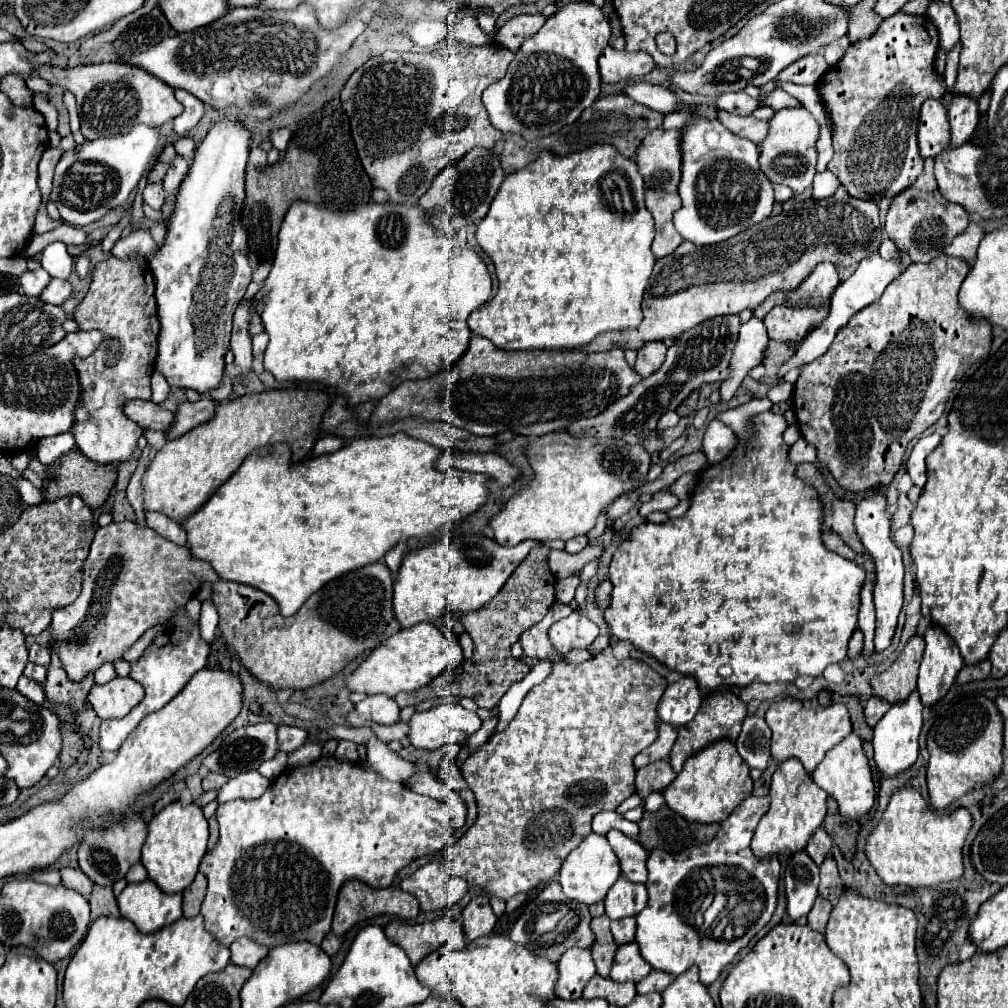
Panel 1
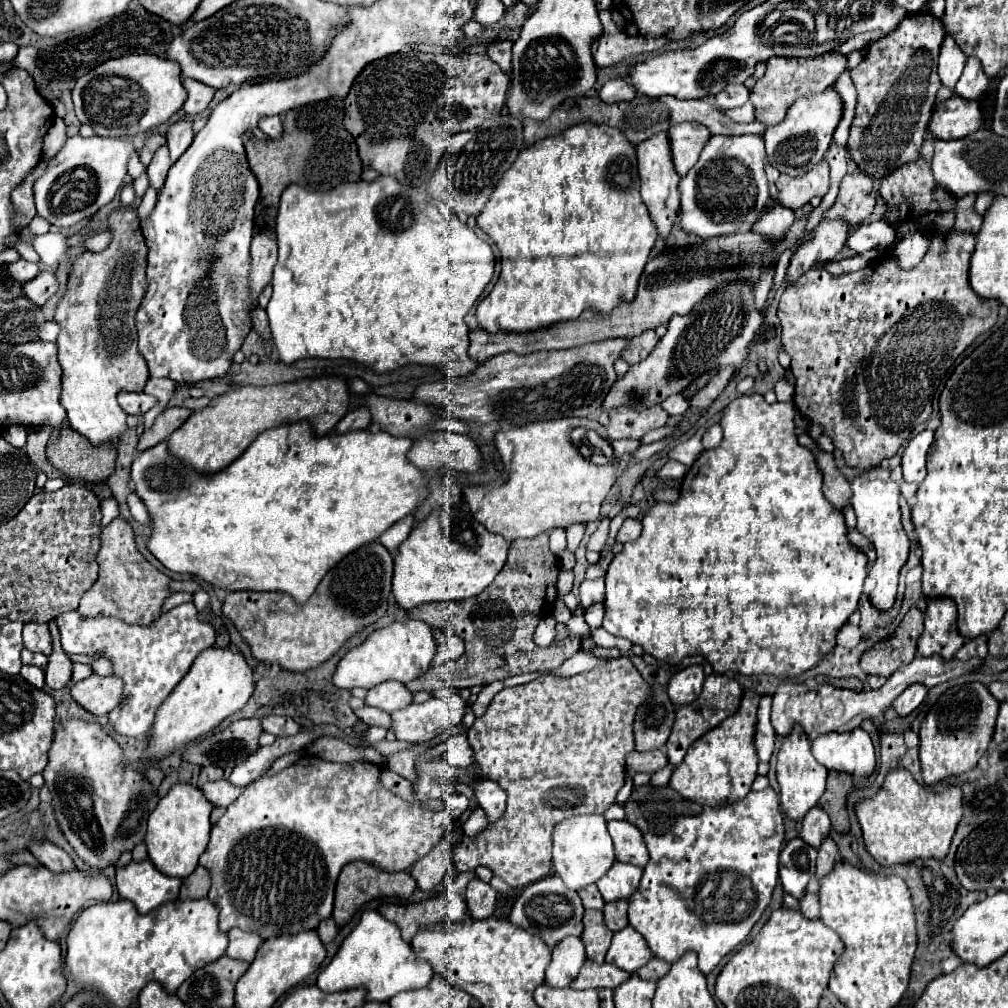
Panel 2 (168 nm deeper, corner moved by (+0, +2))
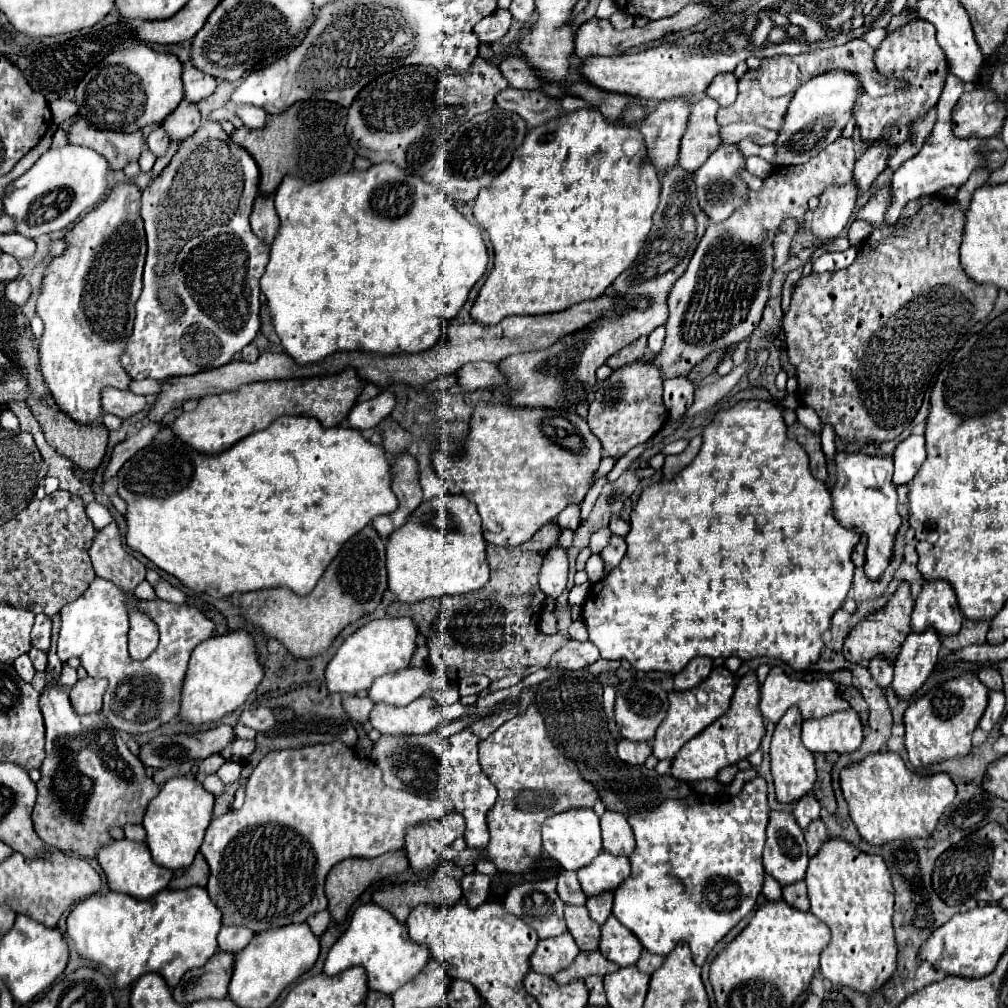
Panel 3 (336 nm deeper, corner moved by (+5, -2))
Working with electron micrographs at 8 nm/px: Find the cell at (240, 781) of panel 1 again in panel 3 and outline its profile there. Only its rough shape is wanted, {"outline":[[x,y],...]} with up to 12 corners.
{"outline":[[226,761],[218,769],[224,783],[234,783],[240,777],[242,765]]}

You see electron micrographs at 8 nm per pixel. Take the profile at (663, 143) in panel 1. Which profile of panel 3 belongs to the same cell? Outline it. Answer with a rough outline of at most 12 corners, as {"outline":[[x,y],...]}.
{"outline":[[708,95],[694,103],[680,165],[696,171],[722,145]]}

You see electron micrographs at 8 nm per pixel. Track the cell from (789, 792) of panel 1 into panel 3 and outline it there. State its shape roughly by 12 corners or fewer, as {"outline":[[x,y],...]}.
{"outline":[[802,715],[776,723],[770,769],[780,803],[812,791],[814,755],[800,739]]}

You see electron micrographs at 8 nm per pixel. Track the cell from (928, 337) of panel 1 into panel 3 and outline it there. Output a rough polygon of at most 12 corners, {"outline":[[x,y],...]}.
{"outline":[[890,183],[858,259],[782,319],[798,395],[842,439],[910,427],[998,289],[964,211]]}

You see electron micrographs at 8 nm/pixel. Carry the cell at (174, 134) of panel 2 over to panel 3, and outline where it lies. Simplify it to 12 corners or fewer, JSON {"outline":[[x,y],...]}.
{"outline":[[182,103],[164,119],[172,141],[192,135],[202,123],[196,103]]}

